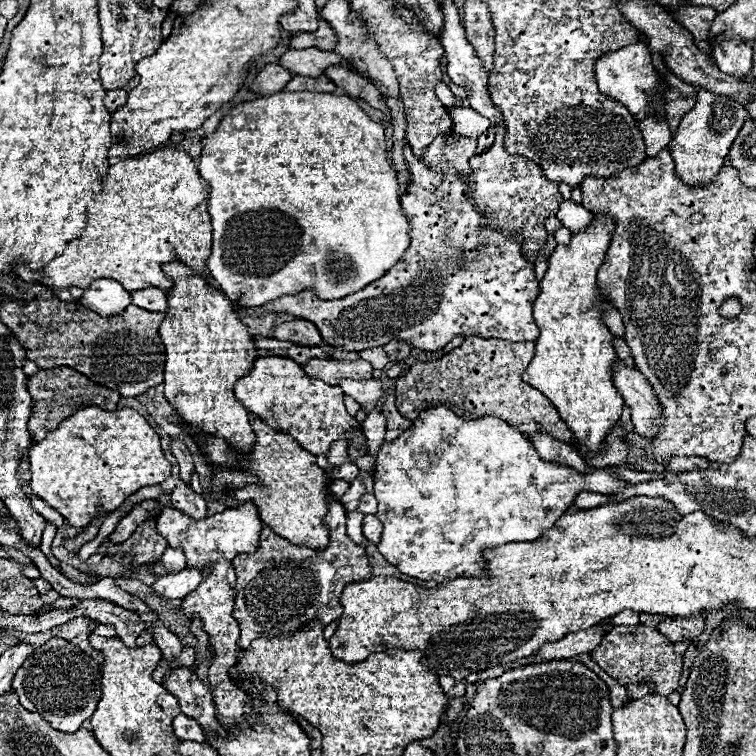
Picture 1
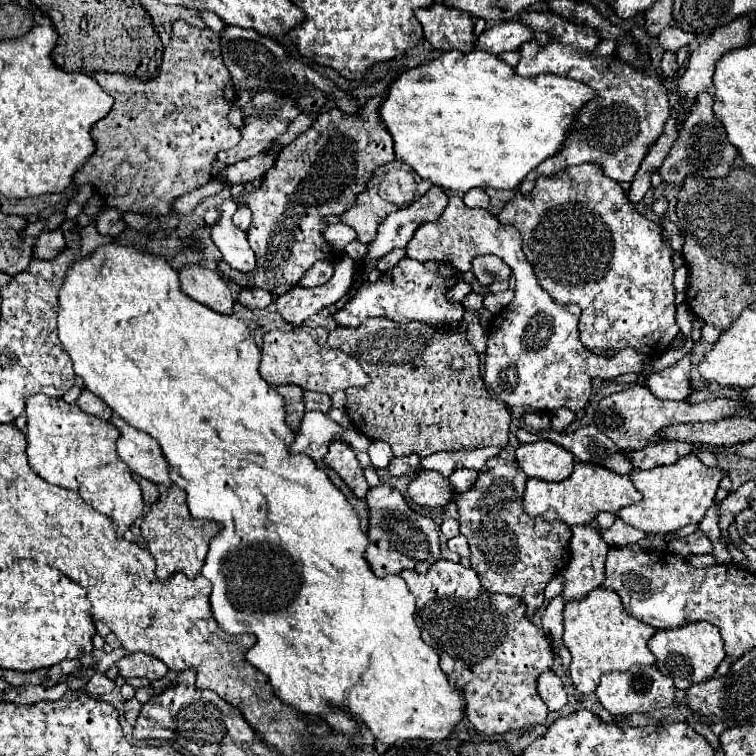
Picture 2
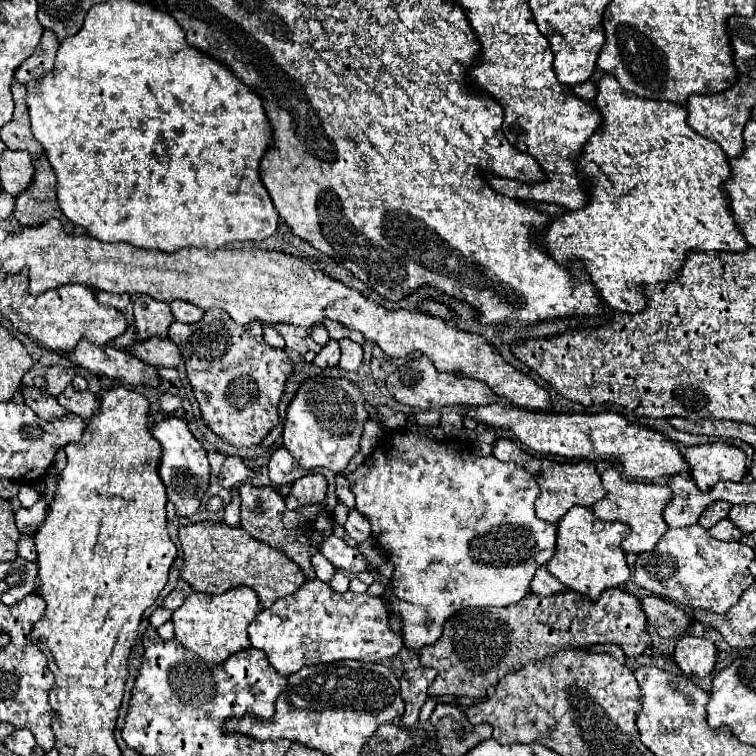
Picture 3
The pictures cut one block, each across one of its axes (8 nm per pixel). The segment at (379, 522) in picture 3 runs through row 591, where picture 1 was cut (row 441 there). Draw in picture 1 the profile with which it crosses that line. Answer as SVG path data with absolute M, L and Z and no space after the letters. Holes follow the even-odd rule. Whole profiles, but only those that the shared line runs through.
M438 406L438 408L430 408L430 410L420 412L420 416L412 422L412 426L400 438L396 438L394 442L384 442L382 448L380 448L380 454L376 458L376 474L374 474L374 496L378 500L376 516L384 524L384 530L382 530L382 538L376 544L376 548L402 574L412 576L412 578L420 578L420 580L426 580L426 582L434 580L436 584L448 584L450 580L456 580L456 578L490 578L490 574L486 570L486 560L482 556L484 548L494 548L494 546L510 544L510 542L536 540L538 536L542 536L542 532L546 532L568 510L570 502L574 502L574 496L578 492L614 494L614 492L620 492L622 488L628 488L628 486L630 486L630 482L626 482L624 478L620 478L616 472L612 472L608 468L594 468L588 474L586 472L580 474L574 468L558 466L554 462L542 460L538 456L538 452L534 450L532 442L522 432L518 432L514 426L506 424L506 420L500 420L496 416L482 416L482 418L474 418L474 420L462 420L450 408Z

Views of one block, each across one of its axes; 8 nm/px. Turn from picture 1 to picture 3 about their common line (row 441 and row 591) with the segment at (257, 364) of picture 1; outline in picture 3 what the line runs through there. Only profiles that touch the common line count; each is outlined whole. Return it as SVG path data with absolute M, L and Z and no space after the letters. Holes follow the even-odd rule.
M322 580L304 582L294 594L276 600L270 608L260 610L248 626L254 648L266 652L278 674L290 676L304 666L330 664L336 660L378 662L398 654L402 638L388 628L388 610L382 598L356 592L336 592Z

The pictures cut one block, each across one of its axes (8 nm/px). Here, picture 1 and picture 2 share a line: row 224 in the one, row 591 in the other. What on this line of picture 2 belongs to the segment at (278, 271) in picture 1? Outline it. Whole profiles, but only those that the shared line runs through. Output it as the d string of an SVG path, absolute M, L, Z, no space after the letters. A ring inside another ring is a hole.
M120 244L100 246L86 258L78 258L68 268L66 278L58 290L56 324L58 324L58 338L62 342L62 348L70 356L76 376L84 380L84 388L96 394L98 398L102 398L112 408L112 412L120 416L124 422L128 422L136 430L144 430L162 446L162 452L170 464L170 478L176 486L180 486L186 492L186 502L194 518L208 518L222 524L222 532L218 532L212 538L208 558L202 566L202 576L212 582L212 596L210 596L212 612L224 632L256 634L258 642L252 646L252 650L248 650L246 658L260 672L268 674L276 694L286 704L294 706L300 712L324 716L326 722L336 732L348 734L350 738L355 736L352 716L360 716L362 722L374 734L374 738L384 744L394 744L396 740L412 740L412 738L430 740L438 744L446 742L464 716L464 710L466 710L464 692L460 686L454 686L452 682L448 682L448 676L440 668L438 652L432 646L426 646L422 642L420 628L414 622L414 596L410 594L403 578L394 574L378 578L372 574L370 564L364 560L368 536L360 530L358 516L354 508L350 506L350 502L346 500L346 496L330 482L326 472L318 468L312 458L306 458L304 454L292 456L286 450L294 434L284 420L284 400L272 386L268 386L266 380L260 378L260 372L258 372L260 350L254 344L254 336L250 334L250 328L240 318L222 316L206 308L204 304L190 300L186 294L182 294L178 272L164 258L154 256L150 252L140 254L138 250L130 246L120 246Z

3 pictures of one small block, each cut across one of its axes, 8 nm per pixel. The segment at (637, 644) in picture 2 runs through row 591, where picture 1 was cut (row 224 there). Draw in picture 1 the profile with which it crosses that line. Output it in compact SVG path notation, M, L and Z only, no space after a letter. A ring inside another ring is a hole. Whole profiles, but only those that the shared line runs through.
M596 214L592 226L586 232L572 234L568 248L556 246L556 250L552 252L552 256L548 260L548 270L540 282L540 294L534 300L534 320L540 328L540 336L536 340L536 354L522 374L522 380L526 384L540 390L556 406L560 418L570 428L574 442L578 446L586 448L586 452L590 452L590 454L594 454L602 448L604 436L608 436L610 430L620 422L622 408L624 408L624 400L612 384L610 370L616 360L616 352L610 344L612 334L608 332L606 324L600 318L598 296L602 296L602 292L596 286L596 274L604 262L612 230L614 230L614 222L606 216Z

